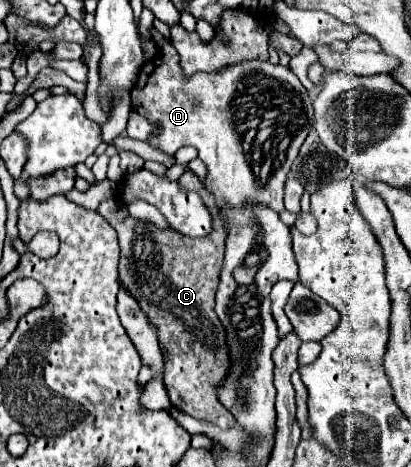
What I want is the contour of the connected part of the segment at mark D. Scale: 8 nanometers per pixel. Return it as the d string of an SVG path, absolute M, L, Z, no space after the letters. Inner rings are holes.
M156 27L150 29L154 43L158 45L156 59L144 63L138 81L132 89L132 107L156 125L154 135L148 139L148 145L174 155L182 145L194 145L198 157L208 167L208 179L204 185L214 193L216 205L242 205L242 203L268 203L278 213L284 211L284 185L286 175L298 157L298 151L314 127L314 105L310 93L300 83L290 67L280 63L272 65L268 59L250 59L236 65L226 65L214 73L194 73L184 75L180 67L180 55L172 45L172 39L166 39Z

